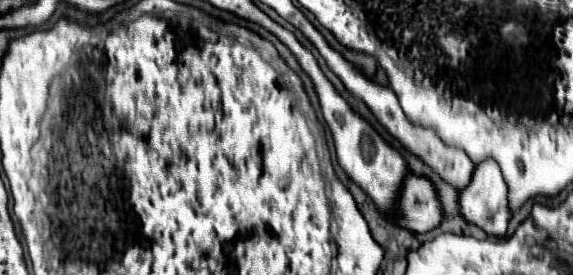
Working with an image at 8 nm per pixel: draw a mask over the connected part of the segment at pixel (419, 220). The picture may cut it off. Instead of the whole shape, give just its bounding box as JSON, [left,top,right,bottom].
[396,174,444,234]

